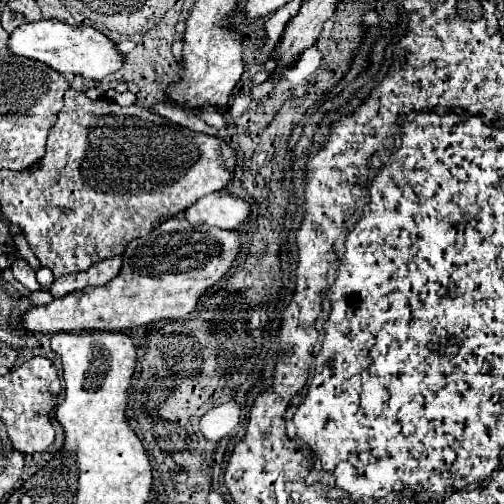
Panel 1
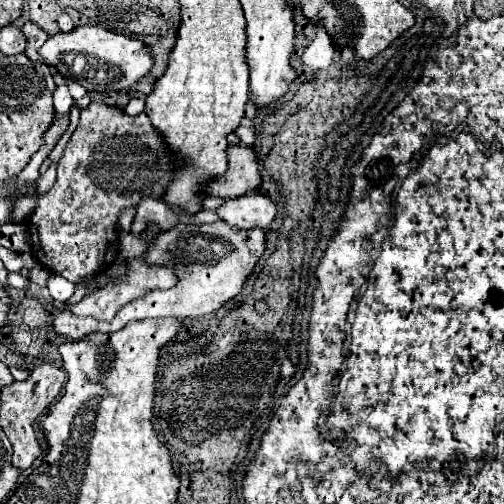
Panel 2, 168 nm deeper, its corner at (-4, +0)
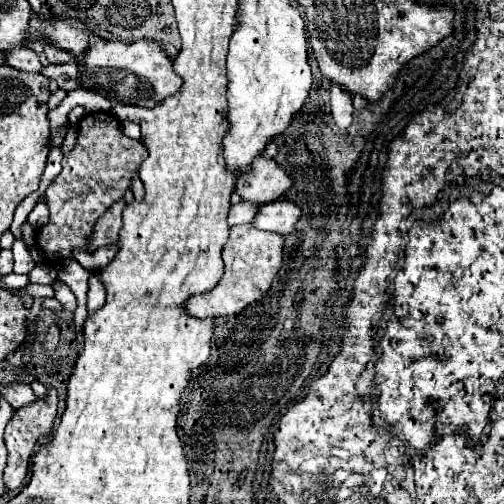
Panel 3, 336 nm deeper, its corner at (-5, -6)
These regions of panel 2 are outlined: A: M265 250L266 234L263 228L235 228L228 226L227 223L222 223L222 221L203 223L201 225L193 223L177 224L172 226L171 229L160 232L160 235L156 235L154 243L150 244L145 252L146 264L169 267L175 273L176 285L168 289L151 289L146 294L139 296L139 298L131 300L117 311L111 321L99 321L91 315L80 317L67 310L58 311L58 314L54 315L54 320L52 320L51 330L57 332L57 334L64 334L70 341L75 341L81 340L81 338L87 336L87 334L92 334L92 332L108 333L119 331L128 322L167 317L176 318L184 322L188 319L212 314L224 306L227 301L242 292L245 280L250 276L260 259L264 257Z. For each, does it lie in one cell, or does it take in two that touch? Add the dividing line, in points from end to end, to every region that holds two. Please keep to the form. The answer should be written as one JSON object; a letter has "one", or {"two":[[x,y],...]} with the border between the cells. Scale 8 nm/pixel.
{"A":"one"}

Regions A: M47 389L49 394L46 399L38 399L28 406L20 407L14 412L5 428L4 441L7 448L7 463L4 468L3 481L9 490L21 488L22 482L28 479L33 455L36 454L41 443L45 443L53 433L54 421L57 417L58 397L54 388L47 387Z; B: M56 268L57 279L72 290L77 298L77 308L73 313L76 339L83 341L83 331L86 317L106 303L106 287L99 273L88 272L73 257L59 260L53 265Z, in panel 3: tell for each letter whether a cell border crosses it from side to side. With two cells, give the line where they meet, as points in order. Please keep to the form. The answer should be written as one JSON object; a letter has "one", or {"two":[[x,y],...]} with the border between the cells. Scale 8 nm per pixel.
{"A":"one","B":{"two":[[90,272],[87,277],[88,287],[85,294],[85,308],[89,313]]}}

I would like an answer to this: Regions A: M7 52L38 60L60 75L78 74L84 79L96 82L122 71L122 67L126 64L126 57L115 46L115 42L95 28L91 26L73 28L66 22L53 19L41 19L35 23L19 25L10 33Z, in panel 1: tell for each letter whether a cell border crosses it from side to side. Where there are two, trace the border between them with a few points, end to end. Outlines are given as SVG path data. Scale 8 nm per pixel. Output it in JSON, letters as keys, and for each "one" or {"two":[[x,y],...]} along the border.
{"A":"one"}

